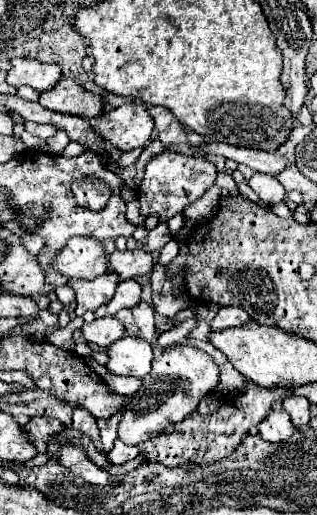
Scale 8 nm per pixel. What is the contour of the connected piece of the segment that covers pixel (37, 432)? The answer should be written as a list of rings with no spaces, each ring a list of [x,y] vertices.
[[[34,417],[32,423],[24,425],[24,431],[30,433],[30,439],[32,443],[40,449],[40,451],[46,451],[46,445],[48,441],[58,433],[62,431],[62,423],[56,421],[56,419],[50,419],[50,417]]]

